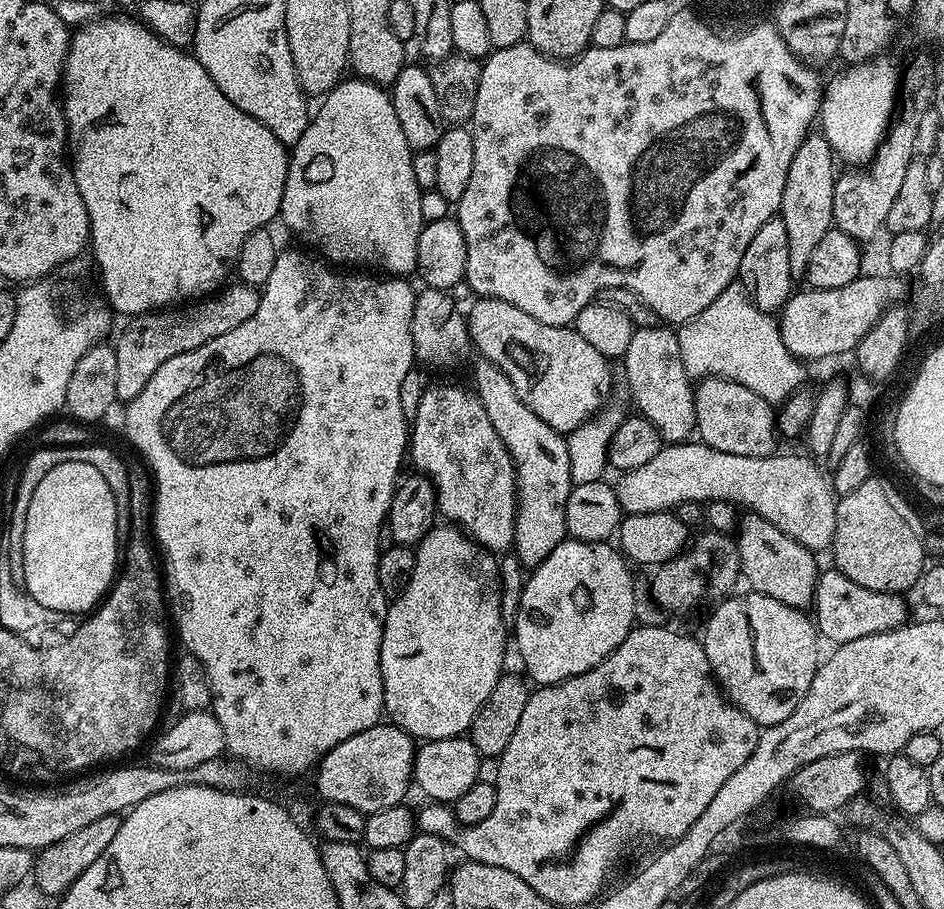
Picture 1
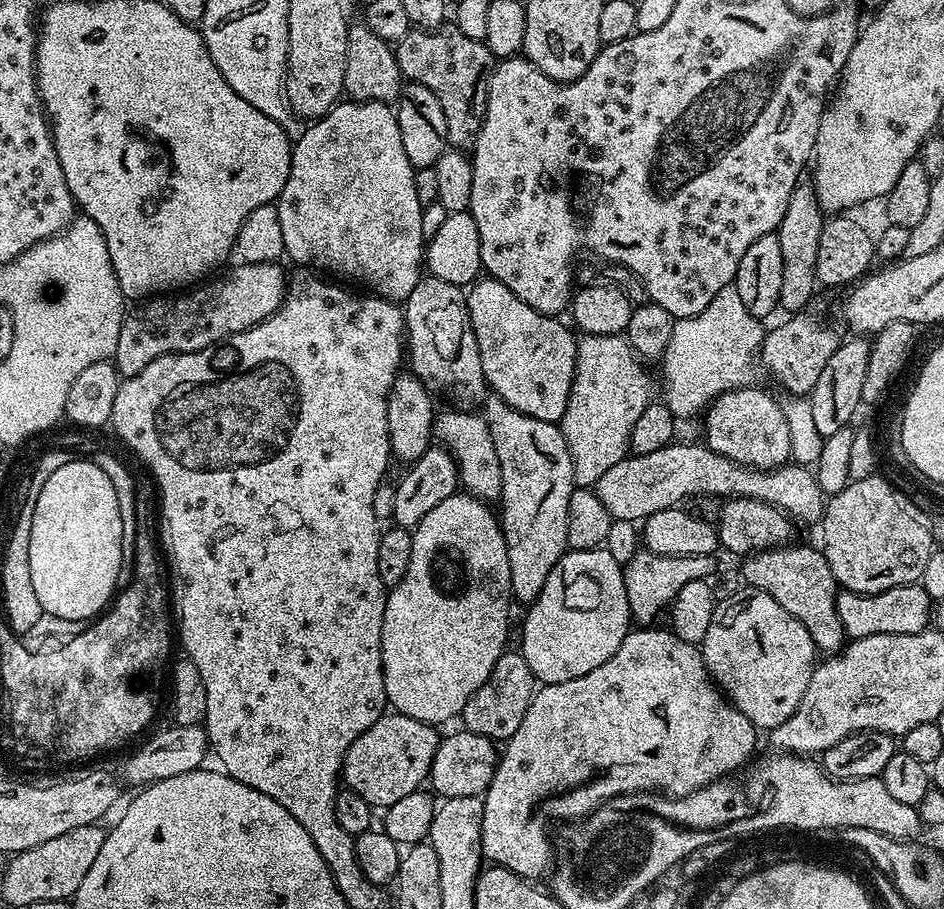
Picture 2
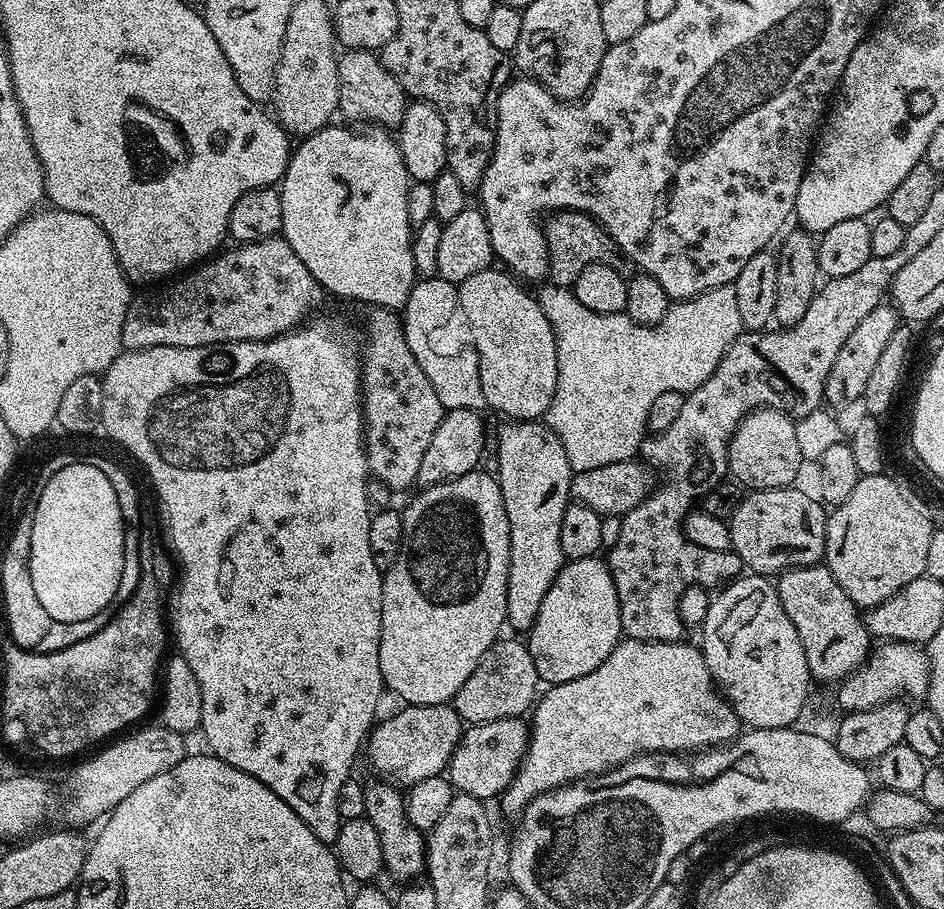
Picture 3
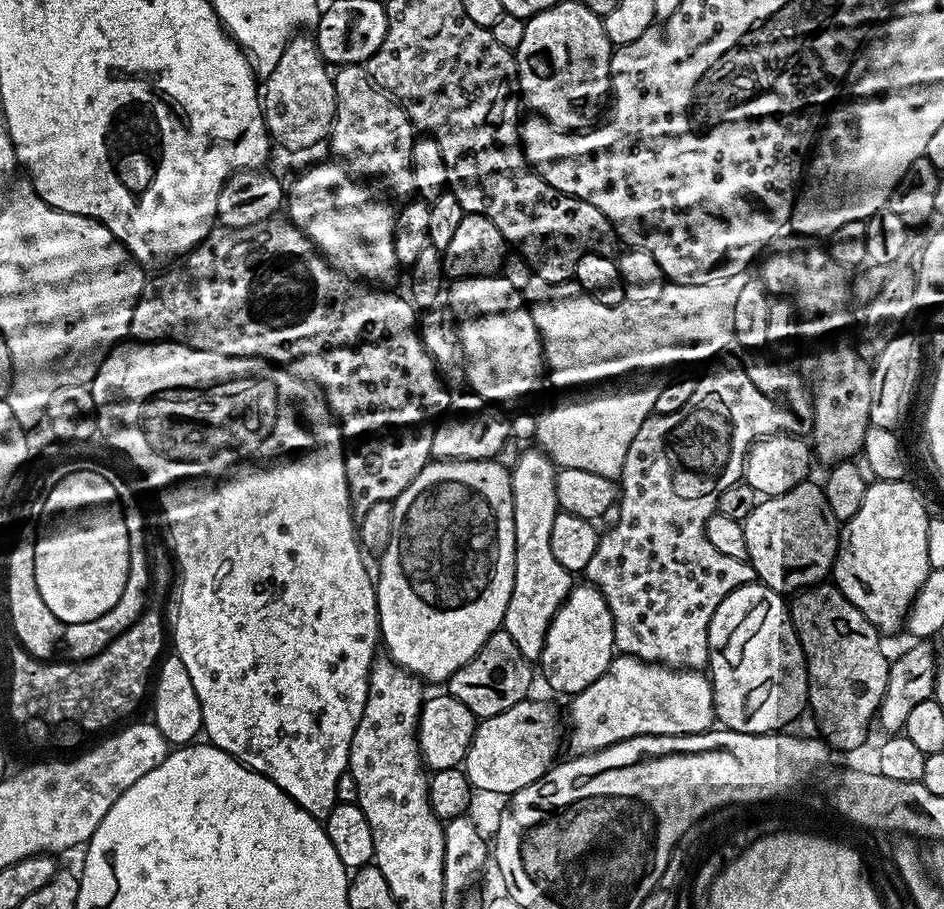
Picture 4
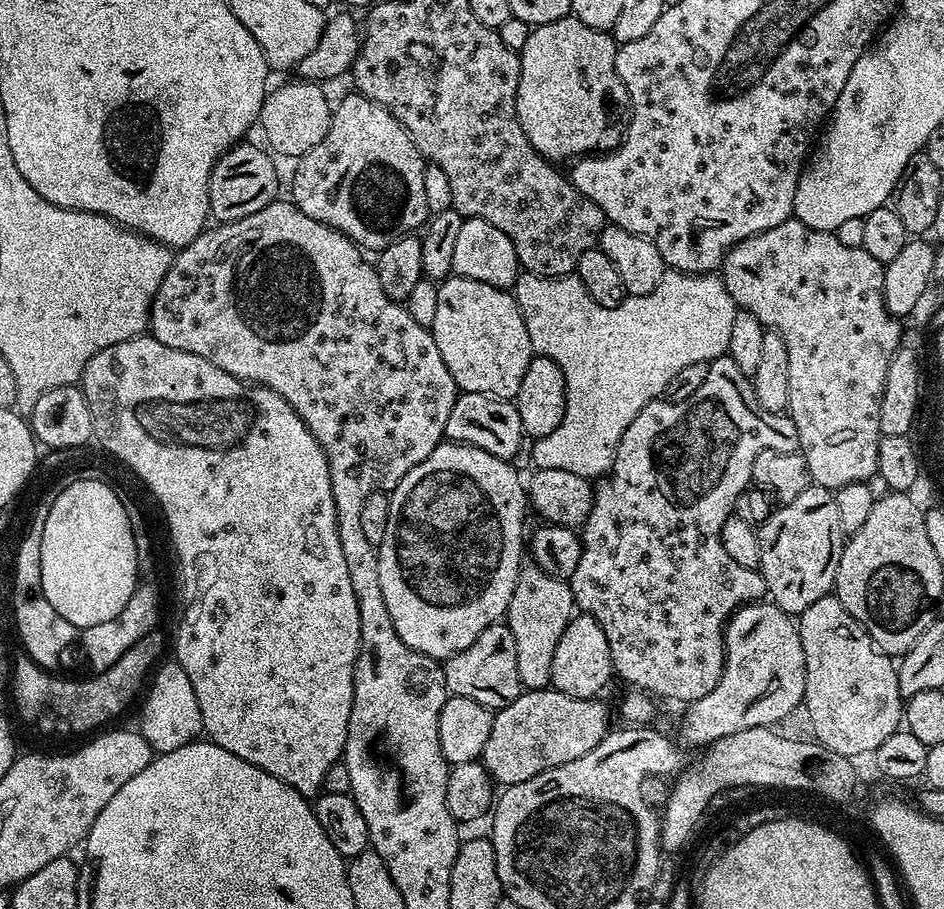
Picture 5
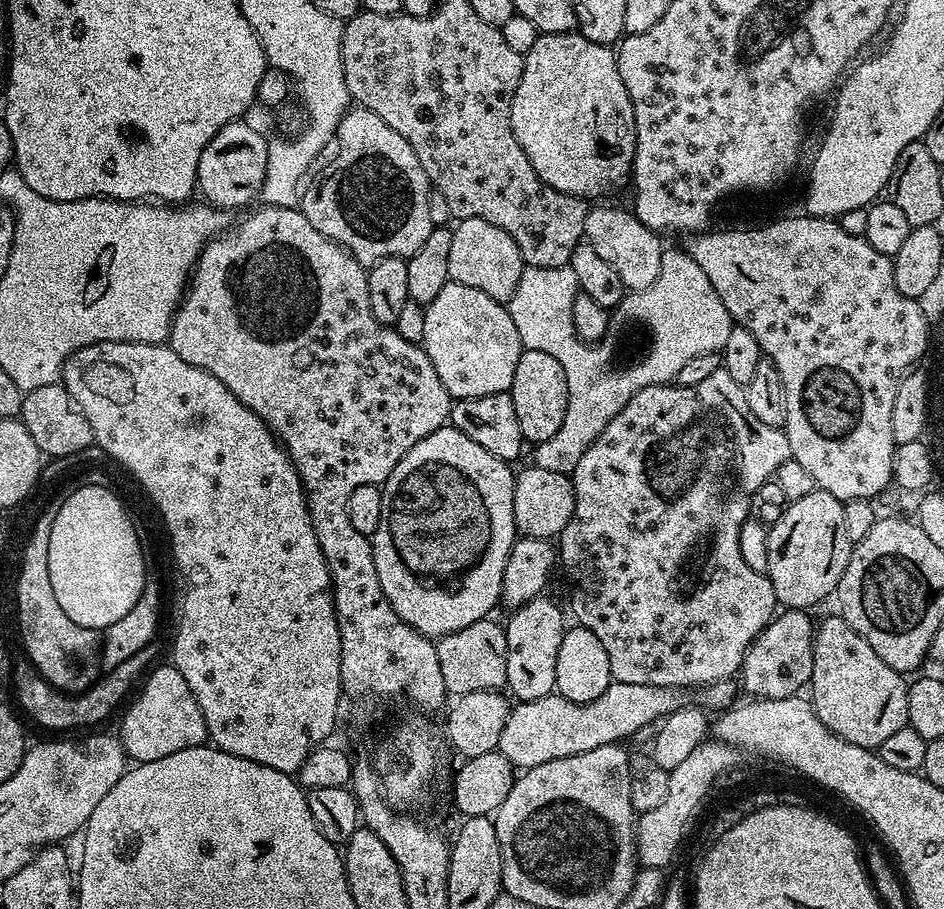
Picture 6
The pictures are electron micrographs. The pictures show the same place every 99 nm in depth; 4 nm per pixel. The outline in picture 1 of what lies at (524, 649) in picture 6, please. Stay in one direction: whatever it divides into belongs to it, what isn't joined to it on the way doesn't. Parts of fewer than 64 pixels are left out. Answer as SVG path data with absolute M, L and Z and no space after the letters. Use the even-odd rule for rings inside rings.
M477 359L472 380L476 396L489 416L498 438L506 442L506 450L516 466L517 499L516 521L514 522L514 553L525 564L525 569L537 568L554 550L554 546L566 539L568 527L564 507L574 487L569 472L568 441L558 430L554 430L514 390L514 382L494 362Z

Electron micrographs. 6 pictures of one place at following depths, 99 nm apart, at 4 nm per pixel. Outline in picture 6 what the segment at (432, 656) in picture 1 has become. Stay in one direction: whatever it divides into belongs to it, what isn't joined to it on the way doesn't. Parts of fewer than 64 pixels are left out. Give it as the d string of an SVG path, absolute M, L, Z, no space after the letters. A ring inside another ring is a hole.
M445 426L434 430L422 442L418 442L394 466L388 479L382 485L384 497L382 498L382 518L378 522L378 530L374 537L372 553L374 566L378 570L378 582L382 582L382 590L386 598L392 603L395 610L406 623L423 636L439 638L450 634L454 630L462 630L462 626L470 626L474 622L485 619L495 604L501 603L502 574L506 570L506 558L518 538L516 523L514 522L514 486L516 477L513 469L505 461L500 460L490 450L485 450L474 442L474 438L466 438L462 430Z

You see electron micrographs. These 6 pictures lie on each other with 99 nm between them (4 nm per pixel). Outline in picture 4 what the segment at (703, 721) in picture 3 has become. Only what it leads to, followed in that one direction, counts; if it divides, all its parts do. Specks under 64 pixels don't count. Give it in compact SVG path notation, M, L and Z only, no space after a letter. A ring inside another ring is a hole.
M623 654L613 655L610 666L606 666L606 674L571 697L569 704L572 705L568 708L568 716L566 712L566 748L572 756L585 756L606 746L614 746L614 742L622 742L626 738L689 736L707 732L716 720L712 681L703 671L668 668L665 664L651 664Z

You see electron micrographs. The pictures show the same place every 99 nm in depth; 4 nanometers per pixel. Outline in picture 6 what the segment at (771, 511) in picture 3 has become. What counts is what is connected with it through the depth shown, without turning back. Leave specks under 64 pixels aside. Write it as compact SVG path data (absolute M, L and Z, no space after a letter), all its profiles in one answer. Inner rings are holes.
M819 490L806 494L806 498L791 501L784 513L768 529L768 581L774 586L777 605L788 610L812 610L819 600L835 593L842 574L852 557L854 542L846 534L844 504L834 494Z

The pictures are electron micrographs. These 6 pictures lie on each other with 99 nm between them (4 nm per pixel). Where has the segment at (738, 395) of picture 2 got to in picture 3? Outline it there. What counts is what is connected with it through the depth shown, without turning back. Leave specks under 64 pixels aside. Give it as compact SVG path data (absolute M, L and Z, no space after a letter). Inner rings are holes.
M765 406L749 412L736 428L732 441L728 444L728 471L735 483L748 490L761 488L791 488L800 476L800 467L805 467L802 449L798 447L796 420L776 406Z

